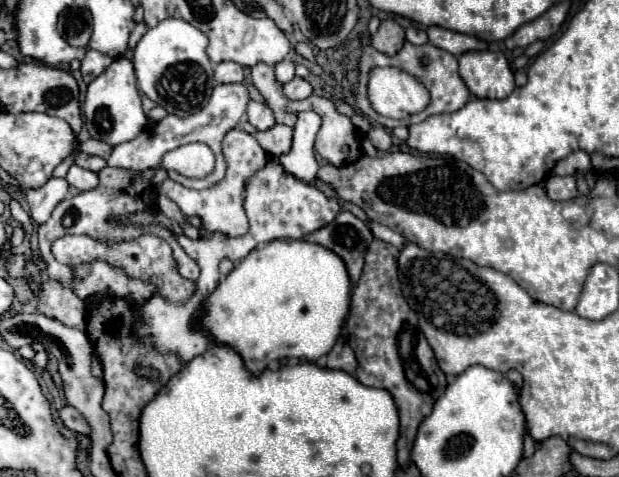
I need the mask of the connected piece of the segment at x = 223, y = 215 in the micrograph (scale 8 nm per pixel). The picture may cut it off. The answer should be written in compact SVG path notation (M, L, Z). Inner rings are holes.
M233 128L225 134L223 140L223 156L227 162L227 172L225 178L217 184L213 184L213 188L205 188L205 190L191 190L191 188L183 188L181 184L173 182L173 180L165 180L159 190L165 192L179 208L181 212L189 218L189 216L199 216L201 218L201 226L209 232L223 232L227 236L243 236L249 230L249 222L243 210L243 192L245 192L245 182L249 176L253 176L259 168L265 166L267 162L267 154L263 152L263 148L257 144L257 140L247 134L241 128Z

